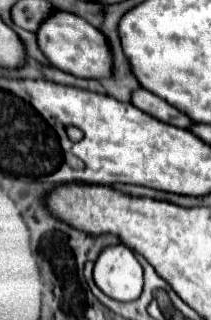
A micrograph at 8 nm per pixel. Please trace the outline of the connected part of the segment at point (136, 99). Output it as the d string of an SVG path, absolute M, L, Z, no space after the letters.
M137 88L133 90L131 94L131 104L137 106L139 110L147 112L147 114L153 114L155 118L163 120L163 122L169 122L173 126L181 126L181 128L189 128L193 122L183 114L179 112L177 108L173 108L171 104L167 104L165 100L157 98L155 94L143 90L143 88Z

